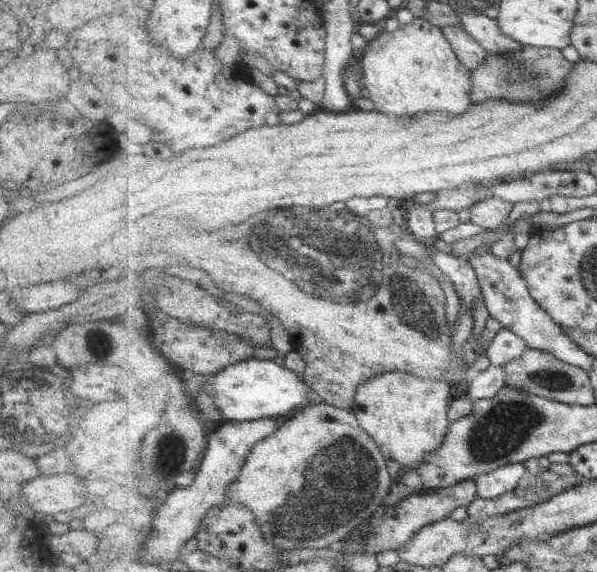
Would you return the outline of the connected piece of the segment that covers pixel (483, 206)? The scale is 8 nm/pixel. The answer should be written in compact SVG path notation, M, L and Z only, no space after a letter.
M489 196L471 208L471 218L475 224L487 229L499 229L507 223L513 213L514 203L501 197Z

